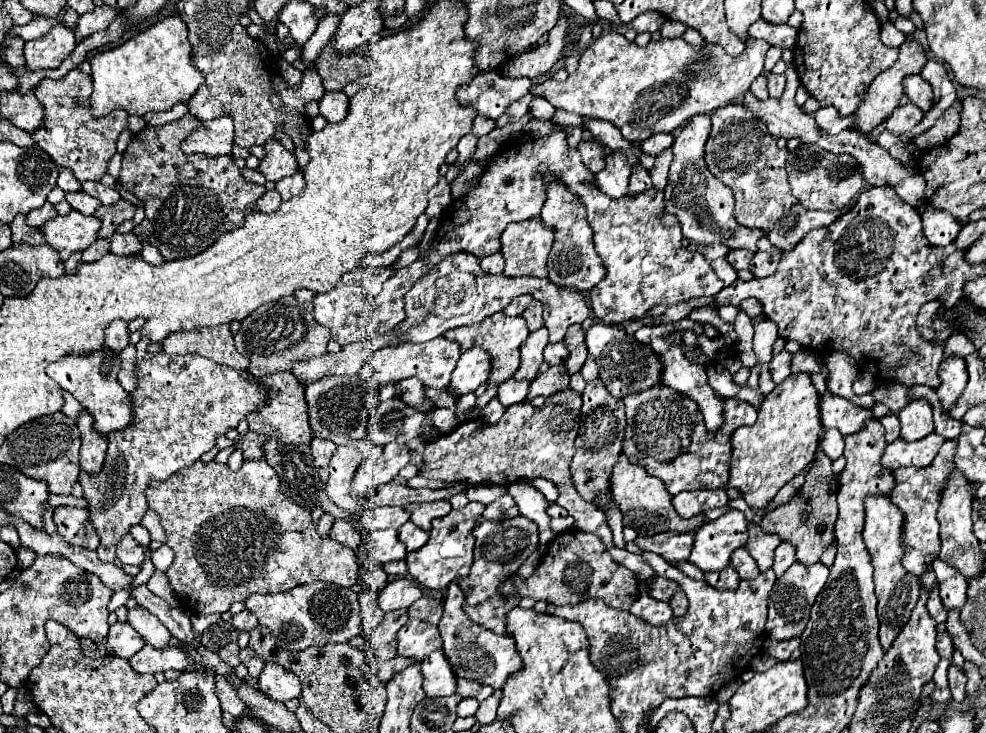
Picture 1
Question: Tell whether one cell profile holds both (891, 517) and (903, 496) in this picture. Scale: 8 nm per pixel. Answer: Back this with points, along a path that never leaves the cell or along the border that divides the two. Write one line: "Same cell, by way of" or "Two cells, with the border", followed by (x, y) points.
Two cells, with the border (890, 494), (891, 501), (898, 505), (899, 509), (904, 513), (903, 541), (906, 551), (902, 560), (903, 567), (909, 573), (920, 578)

